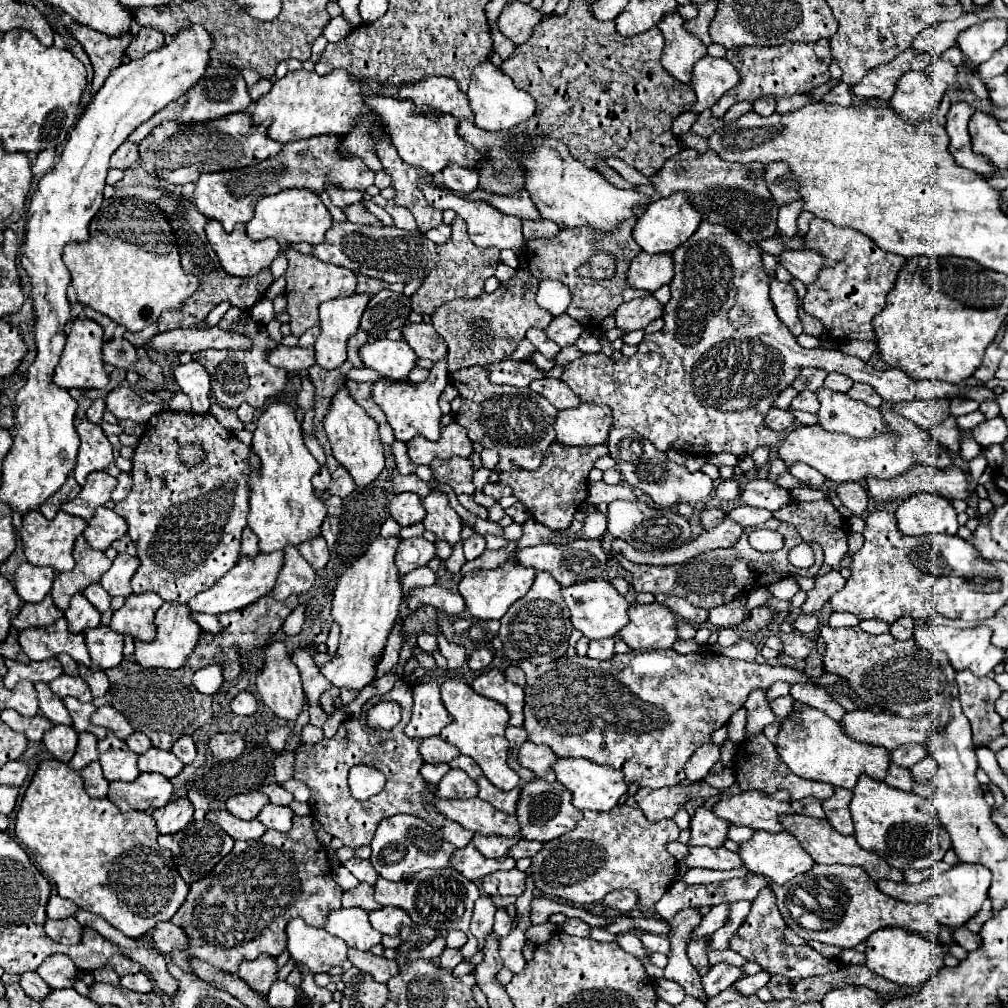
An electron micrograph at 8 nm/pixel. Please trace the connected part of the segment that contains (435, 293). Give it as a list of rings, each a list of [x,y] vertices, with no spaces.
[[[454,218],[452,236],[444,246],[438,246],[438,264],[434,272],[430,272],[422,286],[412,294],[412,310],[418,314],[432,316],[440,306],[452,302],[454,298],[476,298],[484,292],[484,282],[494,276],[496,266],[500,262],[498,248],[480,248],[472,244],[466,232],[466,224],[462,218]]]

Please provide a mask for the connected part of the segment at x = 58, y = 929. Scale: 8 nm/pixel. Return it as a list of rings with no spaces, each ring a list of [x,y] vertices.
[[[64,918],[64,920],[46,920],[44,932],[54,940],[66,940],[66,944],[78,944],[82,926],[76,922],[76,918]]]

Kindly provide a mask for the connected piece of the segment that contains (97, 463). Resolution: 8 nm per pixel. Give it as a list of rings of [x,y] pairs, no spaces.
[[[84,418],[76,430],[80,434],[80,452],[78,464],[74,468],[74,478],[80,486],[84,486],[90,472],[104,470],[114,462],[114,450],[100,424],[92,424]]]

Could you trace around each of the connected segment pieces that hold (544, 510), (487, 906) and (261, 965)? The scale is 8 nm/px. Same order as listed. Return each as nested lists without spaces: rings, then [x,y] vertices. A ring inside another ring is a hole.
[[[552,442],[544,454],[540,468],[536,470],[522,470],[514,468],[510,472],[500,474],[500,482],[510,484],[514,496],[528,508],[528,512],[544,526],[554,530],[564,530],[570,526],[576,510],[588,498],[588,474],[594,468],[596,460],[608,456],[606,444],[590,446],[590,448],[574,448],[564,446],[560,442]]]
[[[484,894],[484,896],[480,896],[480,898],[476,900],[474,916],[472,916],[472,924],[470,924],[470,932],[476,936],[480,950],[482,950],[482,946],[484,946],[486,934],[492,930],[494,912],[496,912],[496,906],[494,906],[494,902],[492,902],[492,896]]]
[[[260,956],[258,960],[244,962],[244,964],[240,964],[238,976],[242,982],[246,982],[250,988],[254,988],[256,994],[260,994],[260,998],[266,998],[270,984],[276,980],[274,958]]]

